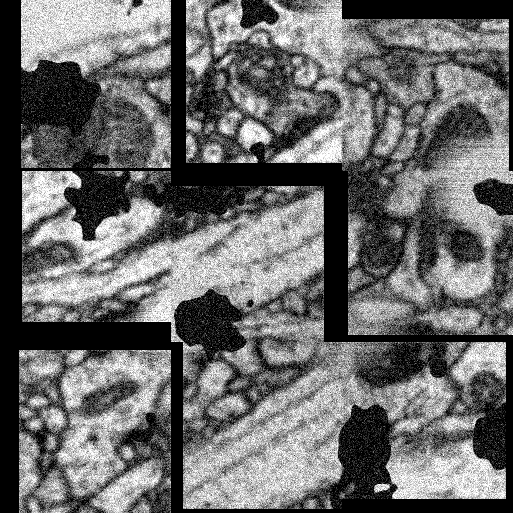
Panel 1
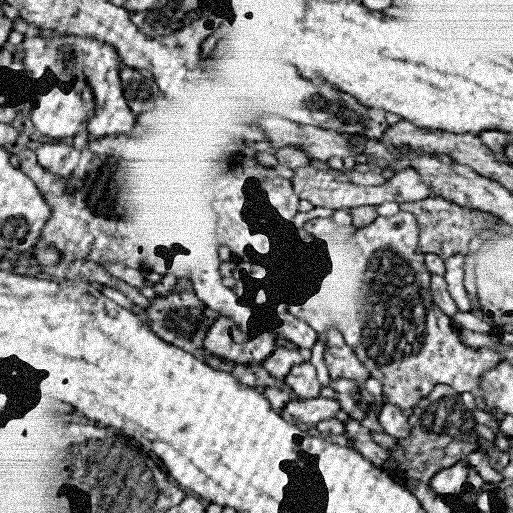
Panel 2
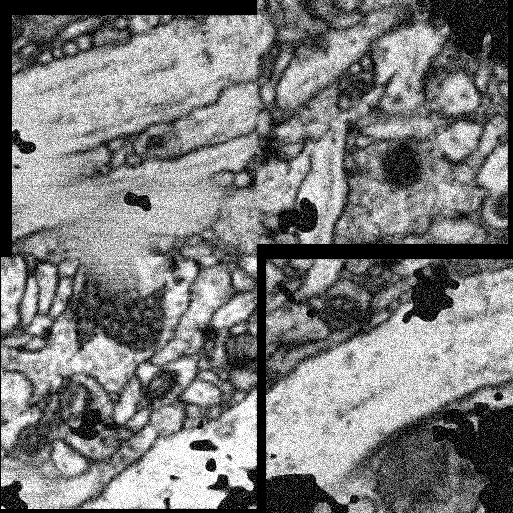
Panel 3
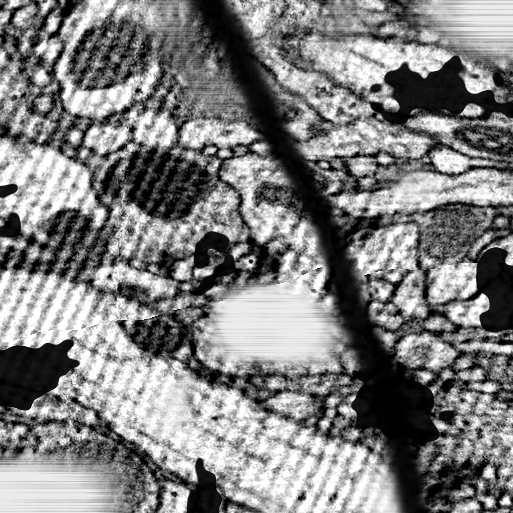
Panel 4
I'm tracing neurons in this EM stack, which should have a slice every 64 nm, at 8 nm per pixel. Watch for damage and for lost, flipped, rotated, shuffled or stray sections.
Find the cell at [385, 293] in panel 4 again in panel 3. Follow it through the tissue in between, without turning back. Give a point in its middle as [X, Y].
[68, 268]

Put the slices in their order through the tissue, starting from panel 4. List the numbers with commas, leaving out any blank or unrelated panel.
4, 1, 2, 3

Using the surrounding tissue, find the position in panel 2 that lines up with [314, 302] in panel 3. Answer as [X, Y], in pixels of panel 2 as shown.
[218, 310]

